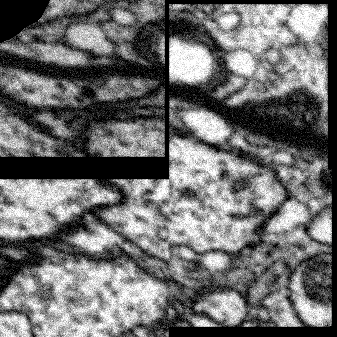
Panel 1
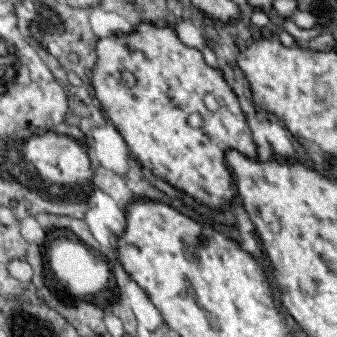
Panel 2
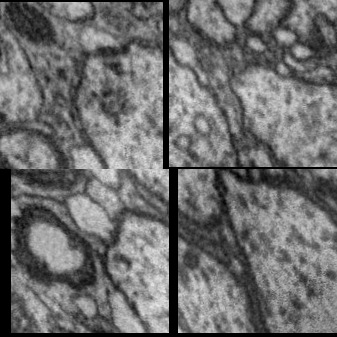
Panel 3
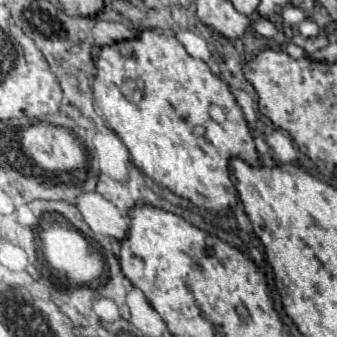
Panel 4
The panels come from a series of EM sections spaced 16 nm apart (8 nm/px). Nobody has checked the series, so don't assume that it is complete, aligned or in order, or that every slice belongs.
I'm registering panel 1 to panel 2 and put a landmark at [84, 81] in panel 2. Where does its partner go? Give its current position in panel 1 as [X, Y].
[273, 164]

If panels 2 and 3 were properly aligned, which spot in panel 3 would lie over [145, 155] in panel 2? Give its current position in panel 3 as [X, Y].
[141, 172]

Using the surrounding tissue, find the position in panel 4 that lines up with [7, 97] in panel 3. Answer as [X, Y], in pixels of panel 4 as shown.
[27, 93]

